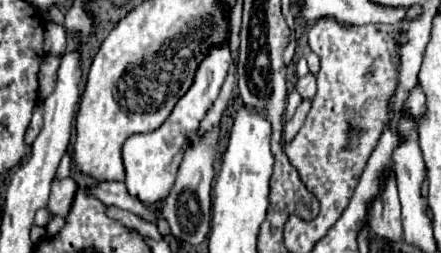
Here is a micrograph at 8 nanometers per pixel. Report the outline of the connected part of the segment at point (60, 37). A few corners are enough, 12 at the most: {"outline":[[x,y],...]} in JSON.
{"outline":[[47,24],[43,50],[51,56],[65,54],[65,28]]}

